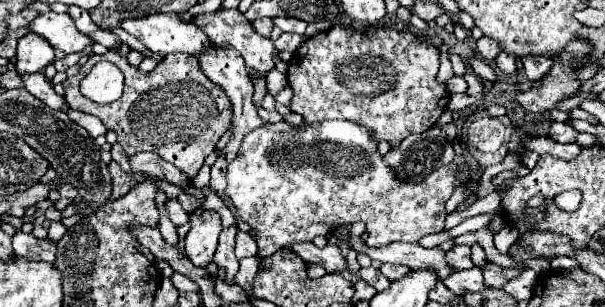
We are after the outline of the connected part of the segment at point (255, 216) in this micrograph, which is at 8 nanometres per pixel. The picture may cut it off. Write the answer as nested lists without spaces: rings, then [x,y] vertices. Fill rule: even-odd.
[[[282,120],[282,122],[276,122],[276,124],[262,124],[260,128],[246,134],[246,140],[242,142],[238,158],[232,164],[228,164],[228,190],[226,190],[226,194],[230,196],[238,218],[242,222],[246,222],[250,228],[256,230],[258,256],[260,258],[268,258],[268,256],[272,256],[274,252],[282,250],[284,246],[288,246],[292,242],[310,242],[314,236],[320,236],[320,234],[326,236],[326,234],[334,232],[336,228],[340,228],[344,224],[354,224],[354,222],[364,222],[366,224],[368,244],[378,248],[378,246],[384,246],[384,244],[390,244],[390,242],[412,242],[414,244],[426,234],[442,232],[444,230],[444,218],[448,214],[446,212],[446,200],[452,196],[452,192],[456,188],[456,172],[458,172],[456,164],[446,164],[446,166],[438,168],[438,172],[432,172],[430,176],[426,176],[420,182],[404,182],[396,176],[394,168],[390,168],[390,164],[378,154],[378,144],[376,144],[374,132],[370,132],[370,128],[364,128],[364,126],[360,126],[352,120],[324,120],[320,124],[300,124],[300,126],[294,126],[294,124],[288,124],[288,122]]]

